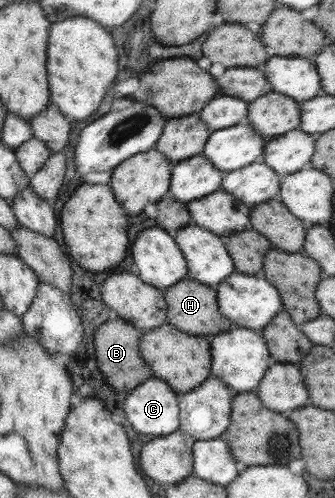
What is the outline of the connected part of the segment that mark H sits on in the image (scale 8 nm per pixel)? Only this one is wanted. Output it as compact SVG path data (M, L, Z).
M182 278L172 286L165 288L162 294L167 306L165 322L180 332L186 332L192 336L210 336L211 338L214 334L223 333L232 326L232 322L218 312L216 291L212 287Z

